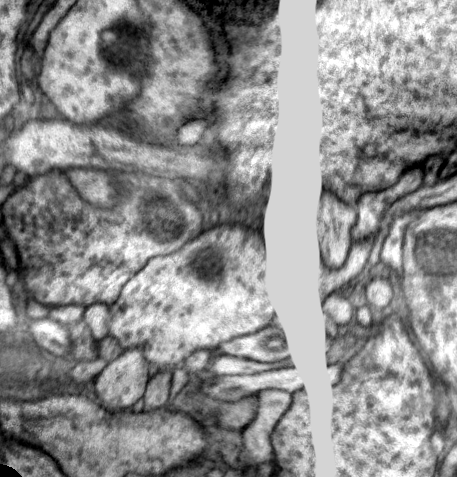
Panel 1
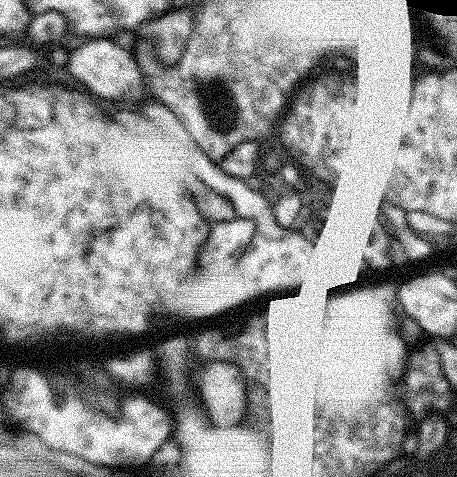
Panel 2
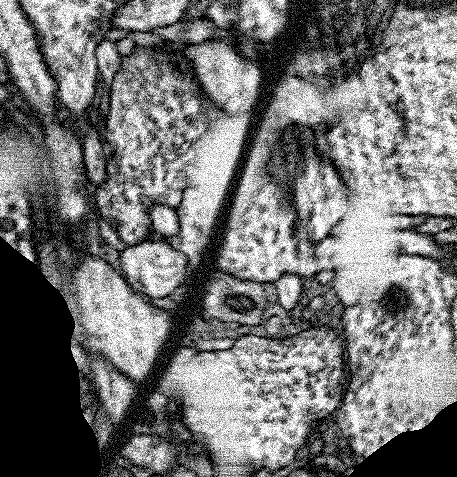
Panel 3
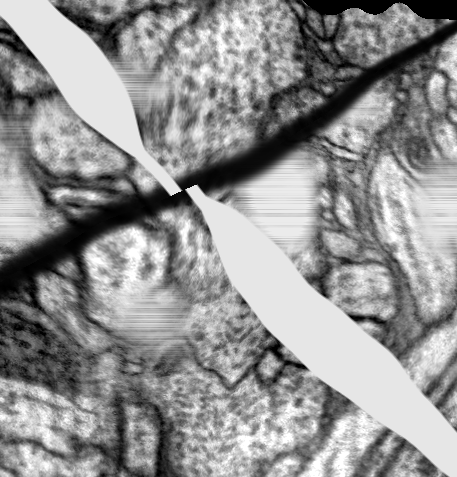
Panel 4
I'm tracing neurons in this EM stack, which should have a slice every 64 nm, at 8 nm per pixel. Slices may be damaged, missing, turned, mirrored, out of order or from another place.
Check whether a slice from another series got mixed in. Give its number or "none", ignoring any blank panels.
none

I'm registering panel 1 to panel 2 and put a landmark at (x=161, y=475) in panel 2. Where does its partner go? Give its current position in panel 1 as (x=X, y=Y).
(x=24, y=98)

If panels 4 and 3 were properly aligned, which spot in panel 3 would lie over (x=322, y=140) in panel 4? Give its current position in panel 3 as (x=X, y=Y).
(x=223, y=350)

